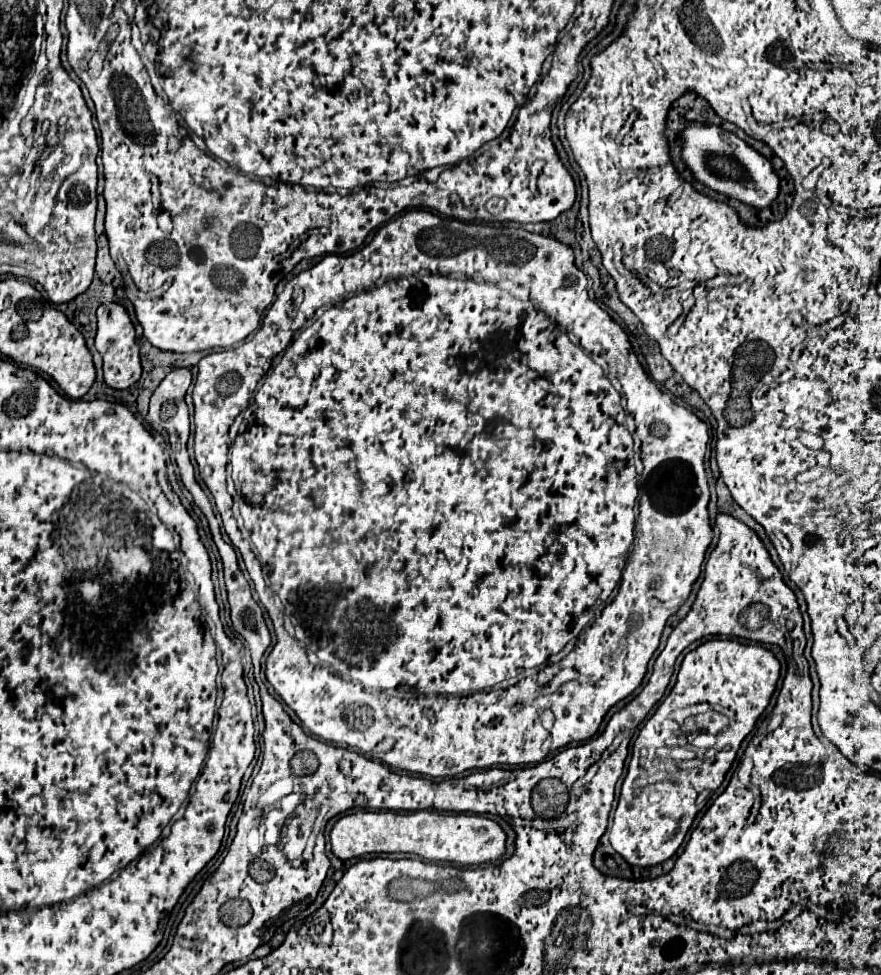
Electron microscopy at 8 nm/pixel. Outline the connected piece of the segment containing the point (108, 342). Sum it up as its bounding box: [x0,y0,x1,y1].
[96,304,142,390]

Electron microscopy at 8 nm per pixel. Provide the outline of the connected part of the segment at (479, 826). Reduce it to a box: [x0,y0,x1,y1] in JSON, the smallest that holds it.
[332,812,504,866]

